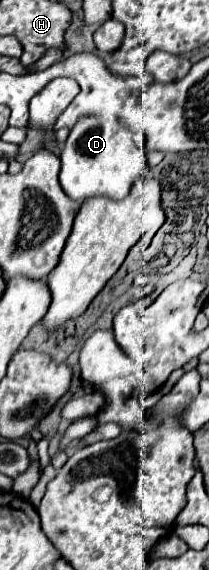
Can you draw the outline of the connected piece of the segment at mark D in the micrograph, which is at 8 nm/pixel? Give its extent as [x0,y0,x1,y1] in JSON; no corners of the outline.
[60,118,146,202]

